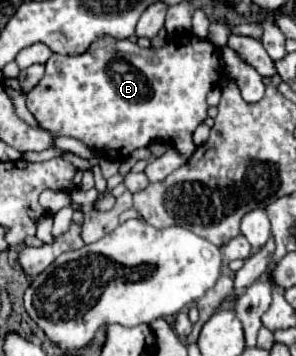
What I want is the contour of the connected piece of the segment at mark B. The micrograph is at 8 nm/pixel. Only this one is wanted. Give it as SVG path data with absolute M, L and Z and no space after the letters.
M194 34L170 38L162 48L140 48L130 40L98 38L80 56L52 54L46 62L44 78L26 96L28 110L42 128L52 130L56 136L78 138L104 158L126 160L132 150L158 140L176 146L184 158L190 158L196 150L192 134L206 120L206 96L218 84L220 76L222 70L218 62L218 48Z

